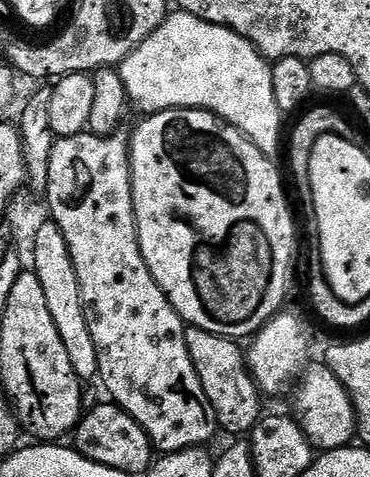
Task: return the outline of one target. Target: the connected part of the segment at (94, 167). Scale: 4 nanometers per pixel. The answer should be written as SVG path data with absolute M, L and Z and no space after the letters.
M85 133L57 139L54 153L50 153L49 209L51 222L56 223L58 229L62 229L62 237L66 237L66 249L70 249L74 269L78 273L90 337L94 337L94 345L98 349L99 382L104 382L107 398L130 413L130 417L146 429L153 448L172 455L175 451L208 445L218 435L218 424L214 409L202 389L202 381L198 381L194 361L190 361L190 353L186 349L186 324L154 281L142 257L132 204L129 146L129 136L124 133Z

